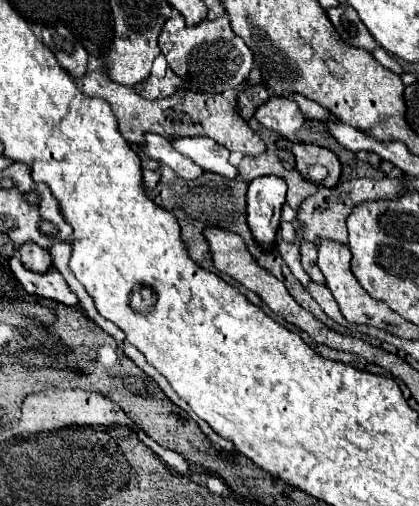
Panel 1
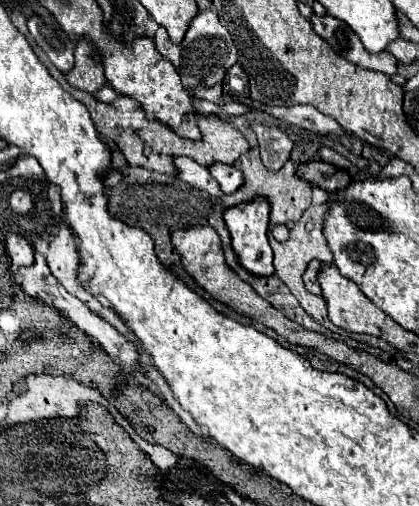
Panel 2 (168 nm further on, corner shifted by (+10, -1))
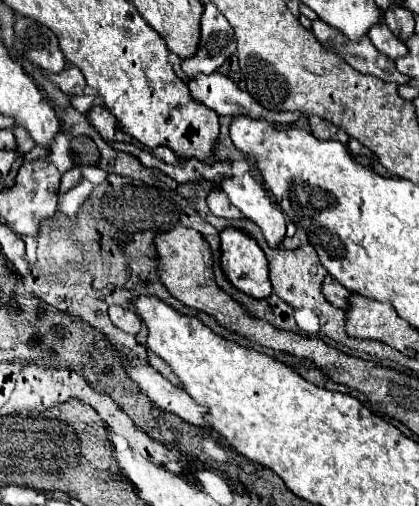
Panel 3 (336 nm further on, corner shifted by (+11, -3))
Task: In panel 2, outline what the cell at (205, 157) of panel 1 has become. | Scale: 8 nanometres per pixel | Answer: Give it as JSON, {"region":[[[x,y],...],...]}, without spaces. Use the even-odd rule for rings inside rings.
{"region":[[[212,164],[208,168],[210,176],[214,176],[222,188],[222,192],[226,194],[232,194],[236,188],[242,186],[242,172],[230,164]]]}

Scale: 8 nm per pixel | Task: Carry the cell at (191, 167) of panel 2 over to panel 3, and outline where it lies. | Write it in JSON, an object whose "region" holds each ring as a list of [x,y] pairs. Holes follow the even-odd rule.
{"region":[[[211,190],[209,198],[209,208],[215,216],[221,216],[221,218],[229,218],[229,220],[239,220],[239,218],[245,218],[235,206],[231,206],[229,198],[221,192],[221,190]]]}

